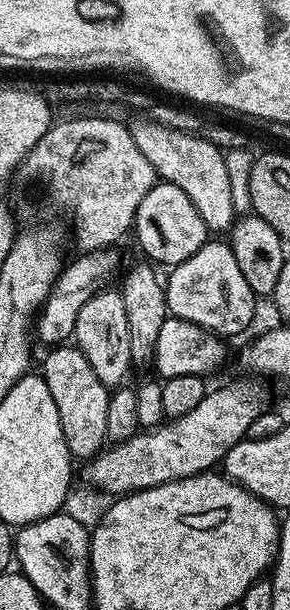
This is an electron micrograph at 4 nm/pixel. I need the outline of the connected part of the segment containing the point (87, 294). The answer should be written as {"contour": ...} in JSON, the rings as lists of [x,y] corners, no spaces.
{"contour":[[[113,248],[104,250],[87,250],[78,253],[78,258],[73,263],[66,265],[61,274],[57,277],[57,282],[53,285],[53,291],[49,293],[49,298],[39,311],[39,317],[35,322],[35,330],[41,333],[41,338],[49,344],[65,344],[73,338],[75,320],[79,320],[79,308],[91,300],[101,290],[110,289],[113,277],[122,269],[121,258],[118,251]]]}

